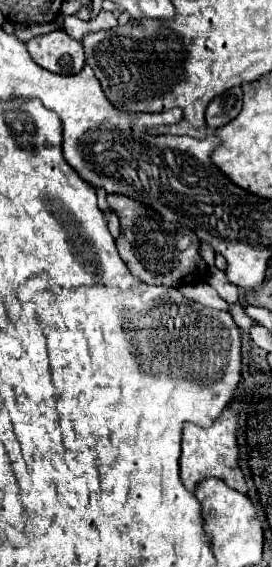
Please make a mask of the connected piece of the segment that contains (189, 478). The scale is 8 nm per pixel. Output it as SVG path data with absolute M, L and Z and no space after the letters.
M225 409L225 413L211 425L211 427L199 427L193 423L185 423L183 427L183 441L181 441L181 481L189 491L195 491L195 485L203 479L215 477L231 485L233 489L249 495L249 485L247 479L239 467L239 447L235 441L235 429L239 429L237 421L237 411L235 409Z

